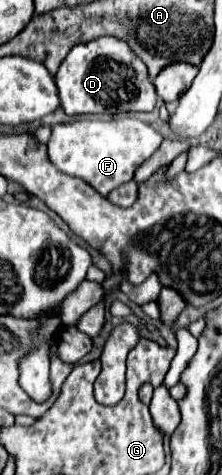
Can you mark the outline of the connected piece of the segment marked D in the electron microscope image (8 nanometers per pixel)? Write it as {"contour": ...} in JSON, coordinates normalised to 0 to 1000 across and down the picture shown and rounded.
{"contour":[[[450,78],[324,99],[252,154],[252,183],[297,242],[369,238],[568,238],[568,234],[685,234],[712,200],[667,162],[640,124],[541,82]]]}

